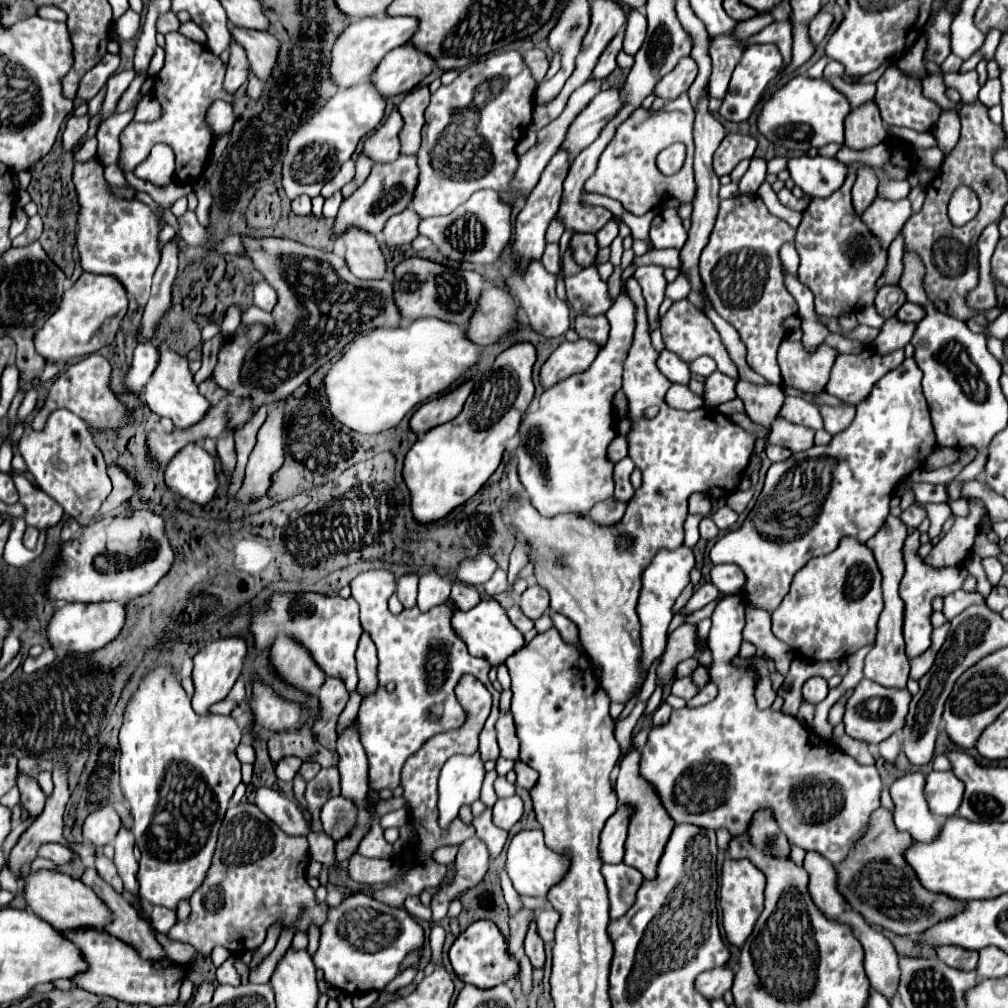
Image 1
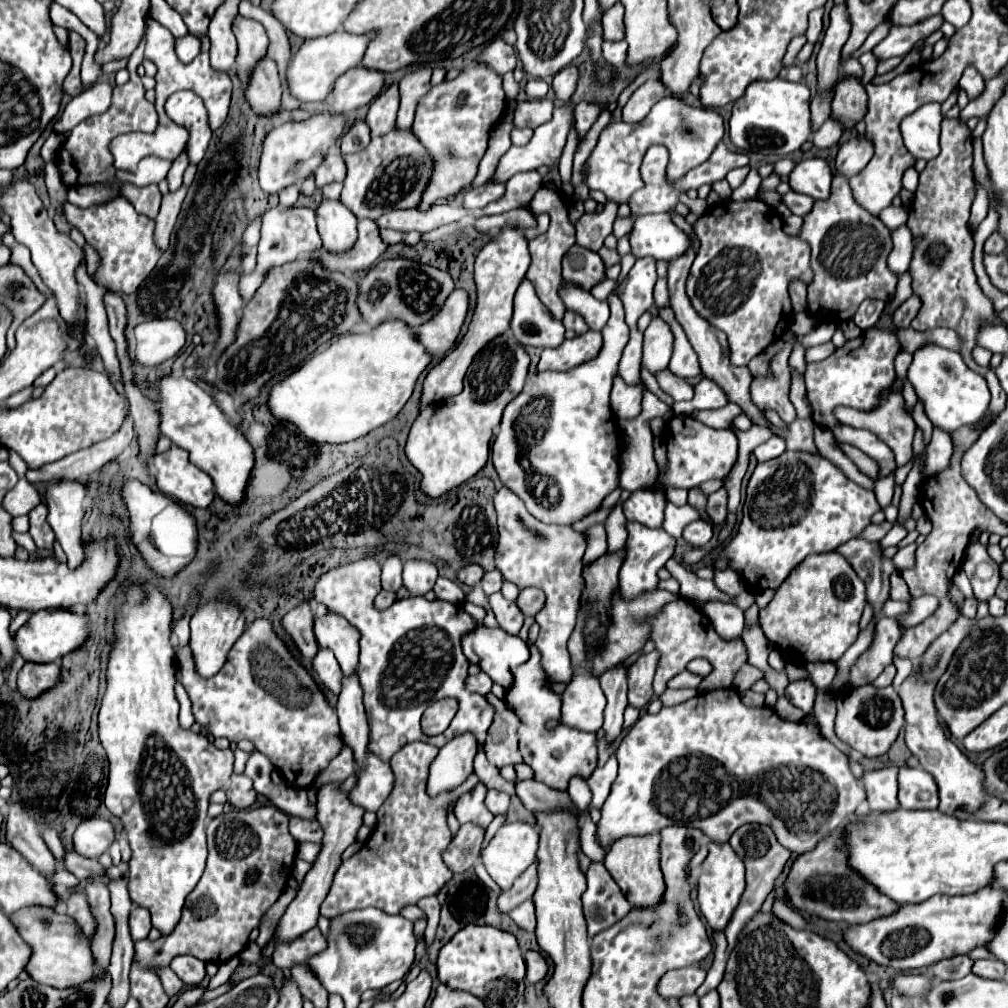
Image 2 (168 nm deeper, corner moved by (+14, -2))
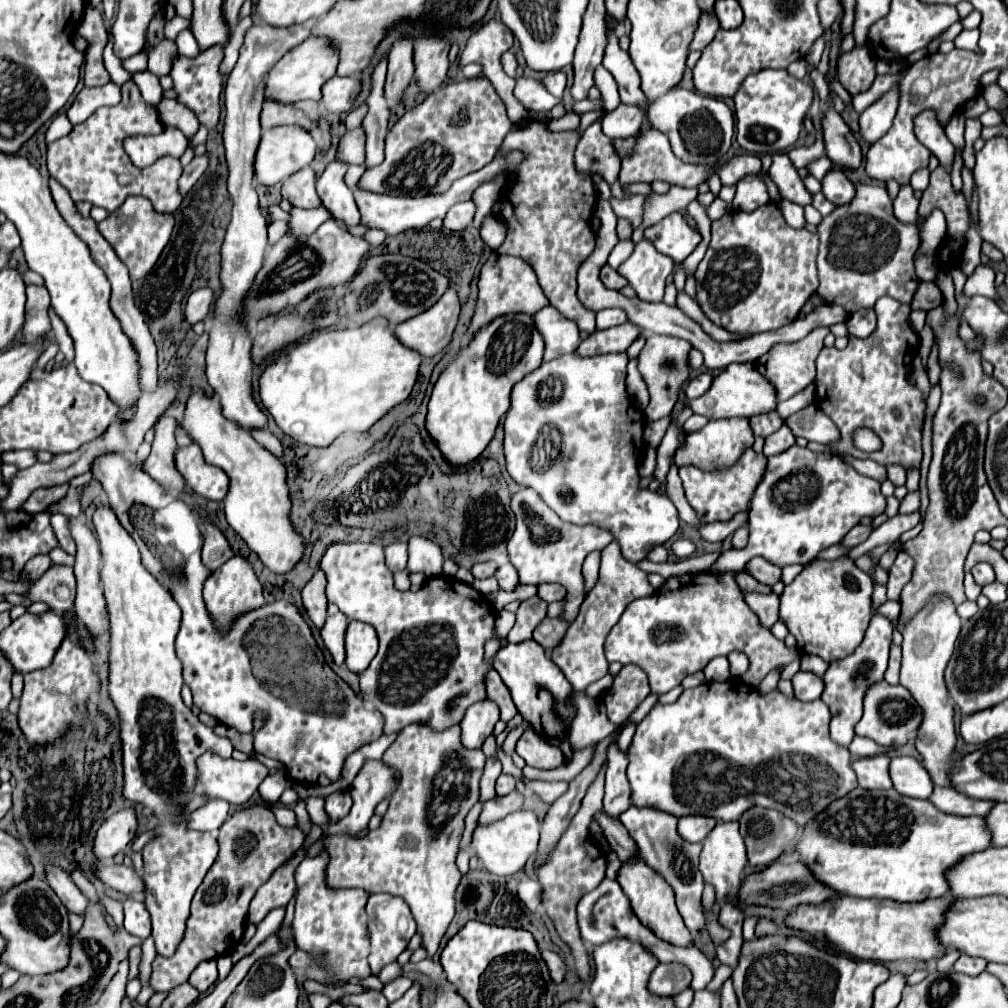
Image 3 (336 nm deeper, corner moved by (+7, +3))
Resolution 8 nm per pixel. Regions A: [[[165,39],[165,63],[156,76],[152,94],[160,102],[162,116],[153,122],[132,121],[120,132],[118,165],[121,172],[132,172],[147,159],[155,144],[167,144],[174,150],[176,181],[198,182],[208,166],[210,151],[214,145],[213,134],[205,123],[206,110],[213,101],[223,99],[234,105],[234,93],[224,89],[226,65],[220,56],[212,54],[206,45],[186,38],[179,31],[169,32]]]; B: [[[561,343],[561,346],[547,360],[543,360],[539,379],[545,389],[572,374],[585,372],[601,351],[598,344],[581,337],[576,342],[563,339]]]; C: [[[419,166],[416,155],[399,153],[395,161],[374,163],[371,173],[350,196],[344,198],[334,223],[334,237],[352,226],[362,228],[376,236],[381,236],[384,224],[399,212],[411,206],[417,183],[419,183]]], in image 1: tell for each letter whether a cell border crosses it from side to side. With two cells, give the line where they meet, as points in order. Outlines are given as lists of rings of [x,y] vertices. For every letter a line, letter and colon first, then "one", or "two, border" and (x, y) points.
A: one
B: one
C: one

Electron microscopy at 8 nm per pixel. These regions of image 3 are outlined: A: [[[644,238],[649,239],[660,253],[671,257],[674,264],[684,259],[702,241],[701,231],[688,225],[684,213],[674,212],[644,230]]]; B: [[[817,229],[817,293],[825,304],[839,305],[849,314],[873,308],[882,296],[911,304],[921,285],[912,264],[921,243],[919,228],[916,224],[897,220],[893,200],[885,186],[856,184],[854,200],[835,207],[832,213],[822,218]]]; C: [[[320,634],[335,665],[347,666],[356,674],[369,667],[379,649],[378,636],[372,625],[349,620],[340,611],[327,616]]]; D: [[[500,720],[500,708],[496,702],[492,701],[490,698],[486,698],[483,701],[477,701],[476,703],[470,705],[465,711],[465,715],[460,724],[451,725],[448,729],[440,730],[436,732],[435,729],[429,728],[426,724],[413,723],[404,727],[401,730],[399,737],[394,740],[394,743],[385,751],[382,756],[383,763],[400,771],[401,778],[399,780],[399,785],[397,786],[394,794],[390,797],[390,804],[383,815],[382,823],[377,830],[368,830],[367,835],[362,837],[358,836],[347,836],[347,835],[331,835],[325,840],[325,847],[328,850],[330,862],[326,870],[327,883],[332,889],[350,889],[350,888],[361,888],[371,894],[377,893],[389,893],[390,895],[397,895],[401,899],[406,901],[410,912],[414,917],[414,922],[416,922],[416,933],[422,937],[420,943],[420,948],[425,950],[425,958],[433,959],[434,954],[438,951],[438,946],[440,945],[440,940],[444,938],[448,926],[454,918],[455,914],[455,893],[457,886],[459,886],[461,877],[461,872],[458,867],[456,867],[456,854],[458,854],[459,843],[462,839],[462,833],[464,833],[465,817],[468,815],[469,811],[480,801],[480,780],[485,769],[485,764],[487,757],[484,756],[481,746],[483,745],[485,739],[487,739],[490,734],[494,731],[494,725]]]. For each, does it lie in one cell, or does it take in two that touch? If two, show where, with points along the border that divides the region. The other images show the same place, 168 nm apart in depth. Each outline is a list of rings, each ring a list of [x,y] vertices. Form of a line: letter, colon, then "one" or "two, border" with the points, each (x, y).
A: one
B: one
C: two, border (349, 620), (344, 634), (345, 665)
D: two, border (460, 724), (460, 742), (466, 748), (480, 748)

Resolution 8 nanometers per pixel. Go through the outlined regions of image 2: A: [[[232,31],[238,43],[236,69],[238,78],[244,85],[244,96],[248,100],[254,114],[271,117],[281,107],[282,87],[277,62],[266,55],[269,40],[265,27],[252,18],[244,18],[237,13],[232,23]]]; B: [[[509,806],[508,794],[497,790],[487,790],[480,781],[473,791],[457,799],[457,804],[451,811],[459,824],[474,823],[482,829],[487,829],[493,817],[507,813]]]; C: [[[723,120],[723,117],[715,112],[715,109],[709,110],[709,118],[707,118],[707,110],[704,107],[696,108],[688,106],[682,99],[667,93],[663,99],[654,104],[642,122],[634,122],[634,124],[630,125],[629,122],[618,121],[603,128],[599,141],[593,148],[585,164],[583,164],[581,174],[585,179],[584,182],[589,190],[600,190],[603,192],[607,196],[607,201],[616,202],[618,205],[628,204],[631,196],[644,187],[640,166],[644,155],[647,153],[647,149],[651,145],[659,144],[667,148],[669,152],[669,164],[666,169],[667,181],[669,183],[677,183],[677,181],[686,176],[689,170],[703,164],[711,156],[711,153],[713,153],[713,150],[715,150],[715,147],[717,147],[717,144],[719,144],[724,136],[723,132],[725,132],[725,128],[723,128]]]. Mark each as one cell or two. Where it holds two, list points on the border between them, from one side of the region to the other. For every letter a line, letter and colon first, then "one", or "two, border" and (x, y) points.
A: two, border (266, 55), (249, 71), (245, 86)
B: two, border (488, 790), (485, 793), (483, 802), (486, 809), (493, 816)
C: one

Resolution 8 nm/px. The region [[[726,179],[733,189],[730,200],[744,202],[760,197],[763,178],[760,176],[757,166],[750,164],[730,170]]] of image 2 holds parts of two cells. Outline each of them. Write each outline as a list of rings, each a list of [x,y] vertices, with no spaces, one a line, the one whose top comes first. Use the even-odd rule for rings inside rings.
[[[753,164],[742,166],[740,168],[730,170],[730,172],[727,173],[726,179],[732,189],[739,188],[739,186],[744,183],[744,180],[747,178],[752,166]]]
[[[753,165],[751,170],[749,170],[749,174],[747,178],[745,178],[744,183],[739,186],[739,188],[733,189],[731,192],[730,200],[735,200],[739,202],[744,202],[745,200],[755,200],[755,198],[760,197],[761,193],[761,183],[763,178],[760,176],[758,172],[758,167]]]

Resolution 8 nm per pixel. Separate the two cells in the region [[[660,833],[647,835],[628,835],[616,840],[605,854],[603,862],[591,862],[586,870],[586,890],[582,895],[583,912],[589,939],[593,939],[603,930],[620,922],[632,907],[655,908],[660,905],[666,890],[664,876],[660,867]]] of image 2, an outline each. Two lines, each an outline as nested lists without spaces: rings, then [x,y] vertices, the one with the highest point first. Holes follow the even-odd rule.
[[[660,833],[628,835],[616,840],[605,854],[603,865],[634,907],[655,908],[663,900],[666,887],[659,862],[659,847]]]
[[[591,862],[586,870],[582,905],[589,939],[620,922],[633,907],[603,862]]]

